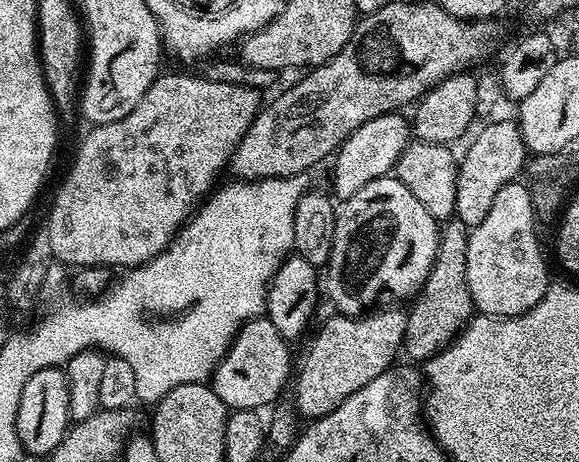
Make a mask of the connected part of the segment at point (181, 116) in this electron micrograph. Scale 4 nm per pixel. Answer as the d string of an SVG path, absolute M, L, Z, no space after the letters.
M173 72L170 76L166 74L158 75L152 86L139 98L139 103L131 114L119 118L115 122L107 122L90 127L89 133L81 140L81 145L77 148L77 157L73 160L73 165L69 168L69 173L65 176L65 181L57 188L57 193L53 196L53 205L49 208L49 226L47 233L50 240L50 250L60 263L72 266L74 269L95 268L98 266L114 266L118 264L121 270L136 268L138 264L145 264L151 258L158 256L163 249L176 240L178 232L185 227L190 216L195 209L214 191L218 183L217 175L226 171L227 165L232 160L243 134L251 126L251 122L257 117L258 112L263 107L262 93L255 88L248 88L246 84L232 84L231 82L209 81L202 74L188 76L185 72Z

